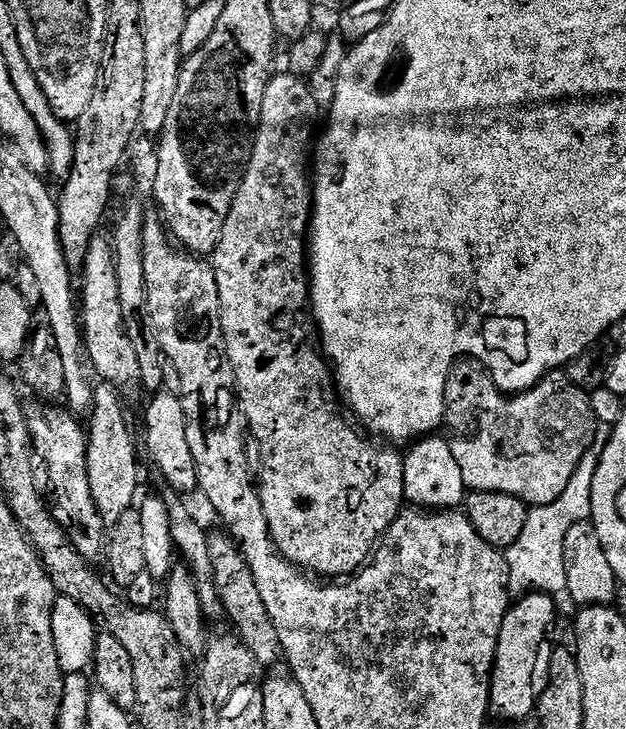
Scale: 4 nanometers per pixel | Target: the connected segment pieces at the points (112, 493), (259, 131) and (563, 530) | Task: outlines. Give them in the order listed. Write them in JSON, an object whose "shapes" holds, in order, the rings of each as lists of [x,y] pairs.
{"shapes":[[[[100,382],[95,385],[92,394],[92,406],[90,409],[90,417],[92,421],[86,424],[86,435],[88,437],[88,473],[90,474],[90,490],[94,494],[94,502],[96,503],[96,511],[103,514],[109,521],[117,520],[124,511],[133,507],[137,503],[136,498],[136,444],[132,441],[132,432],[128,429],[128,420],[124,417],[124,404],[122,401],[121,393],[117,389],[113,388],[111,384],[107,382]]],[[[291,74],[283,75],[273,75],[264,91],[260,125],[256,128],[256,134],[252,142],[252,155],[248,157],[248,166],[244,169],[244,177],[240,179],[238,194],[226,214],[222,234],[218,238],[216,248],[210,253],[210,263],[218,282],[222,334],[224,335],[224,345],[228,351],[228,361],[232,364],[234,378],[236,379],[238,408],[242,413],[242,419],[251,439],[253,436],[256,439],[257,446],[260,447],[258,491],[262,502],[262,510],[266,514],[268,535],[276,543],[276,549],[280,551],[280,554],[305,573],[315,574],[320,578],[348,578],[359,572],[368,563],[380,537],[383,536],[384,532],[394,522],[394,518],[398,518],[398,514],[405,507],[404,456],[392,449],[395,447],[384,442],[377,442],[365,435],[363,431],[360,431],[361,433],[355,432],[336,413],[336,404],[332,401],[331,390],[328,389],[328,383],[334,380],[334,376],[326,363],[325,357],[318,351],[317,345],[314,343],[313,333],[310,331],[310,316],[308,313],[310,308],[310,272],[306,267],[305,240],[310,232],[310,211],[312,208],[310,157],[313,155],[314,141],[318,136],[316,119],[320,116],[320,104],[316,101],[315,94],[304,85],[307,83],[301,77]]],[[[596,446],[587,448],[574,474],[570,474],[570,482],[566,482],[566,490],[562,490],[562,494],[558,494],[554,502],[533,507],[529,511],[526,527],[522,529],[518,542],[514,542],[506,549],[509,593],[544,592],[547,596],[551,596],[561,613],[573,611],[574,605],[566,586],[566,562],[564,561],[566,534],[570,526],[583,524],[592,519],[594,470],[599,461],[600,448]]]]}

